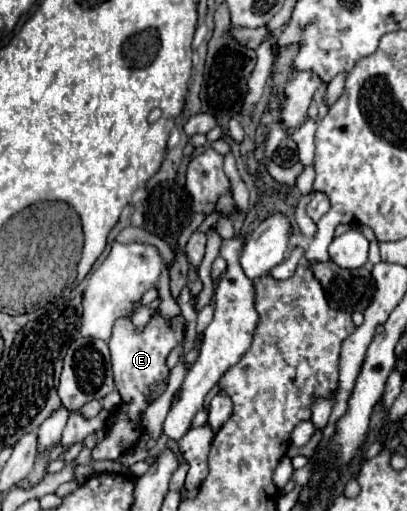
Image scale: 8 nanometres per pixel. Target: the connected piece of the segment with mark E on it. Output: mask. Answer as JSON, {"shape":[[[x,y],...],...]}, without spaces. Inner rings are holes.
{"shape":[[[155,316],[141,332],[135,332],[135,326],[131,324],[129,318],[117,320],[113,336],[109,340],[109,348],[111,348],[115,388],[119,390],[123,402],[115,416],[117,420],[113,420],[111,428],[107,430],[107,438],[93,448],[93,460],[115,460],[119,458],[121,452],[129,450],[141,438],[141,412],[149,404],[145,400],[149,394],[149,384],[167,378],[169,370],[165,366],[165,358],[173,350],[173,346],[179,344],[183,338],[183,322],[185,322],[183,316],[179,316],[173,320],[173,328],[169,328],[163,316]]]}

